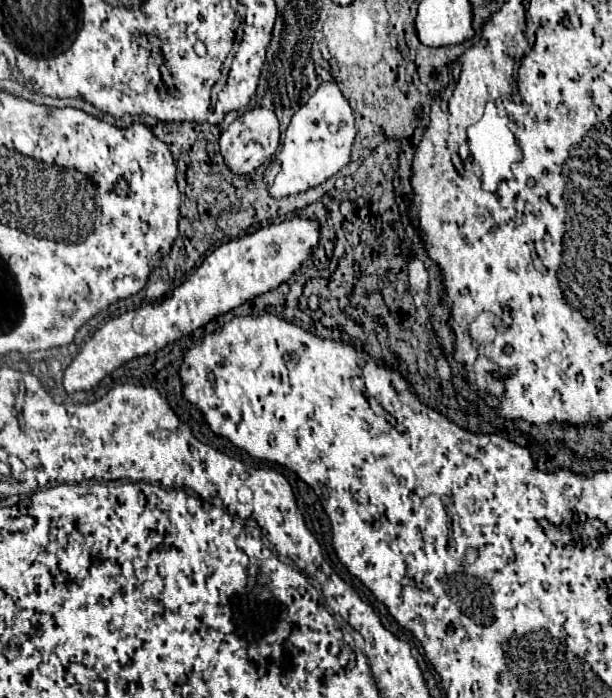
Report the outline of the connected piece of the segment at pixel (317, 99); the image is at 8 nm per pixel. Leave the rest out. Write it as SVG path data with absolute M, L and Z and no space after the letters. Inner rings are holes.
M324 81L308 99L308 103L294 113L286 129L282 151L278 153L280 173L276 175L274 183L268 185L270 195L272 197L296 195L336 175L350 161L354 137L356 137L354 113L348 99L344 97L336 81Z

